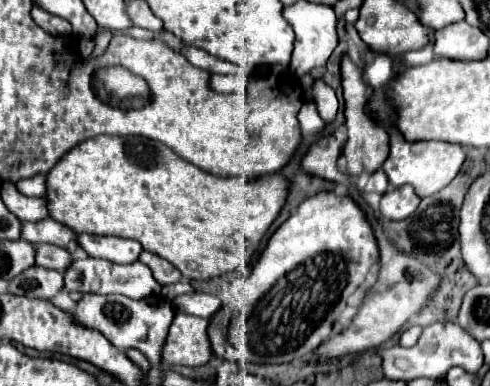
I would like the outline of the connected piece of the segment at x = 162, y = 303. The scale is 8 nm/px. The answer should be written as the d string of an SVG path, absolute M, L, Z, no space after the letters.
M84 294L76 302L76 308L68 310L68 314L72 316L72 320L78 326L98 330L116 348L120 348L120 350L136 348L152 362L152 366L158 366L162 344L164 344L164 338L166 338L168 328L172 324L172 318L174 318L174 308L162 296L132 300L132 298L126 298L126 296L120 296L120 294L108 294L108 296Z

